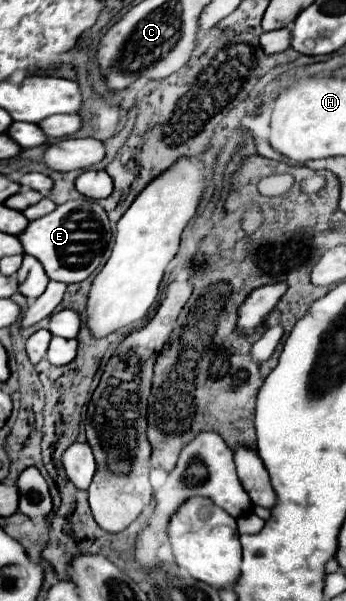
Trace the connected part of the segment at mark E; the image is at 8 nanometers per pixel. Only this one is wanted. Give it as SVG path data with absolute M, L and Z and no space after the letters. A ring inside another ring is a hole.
M76 199L58 205L52 213L30 221L24 235L20 235L24 253L36 257L52 281L80 283L88 279L98 265L110 243L110 223L106 211L92 199Z

